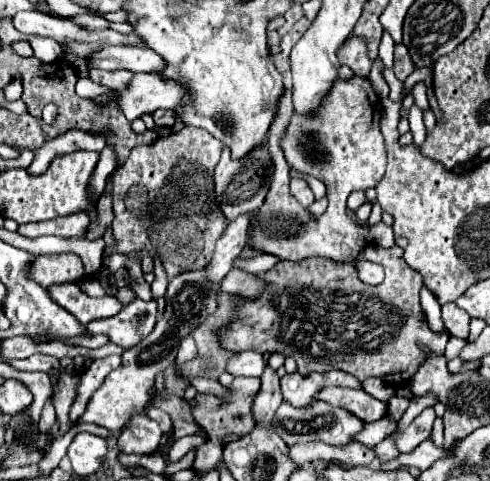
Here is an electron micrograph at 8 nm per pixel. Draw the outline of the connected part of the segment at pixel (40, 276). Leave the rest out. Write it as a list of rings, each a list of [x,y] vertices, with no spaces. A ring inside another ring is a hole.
[[[74,253],[38,255],[30,263],[30,279],[42,287],[66,281],[78,281],[84,275],[82,259]]]

